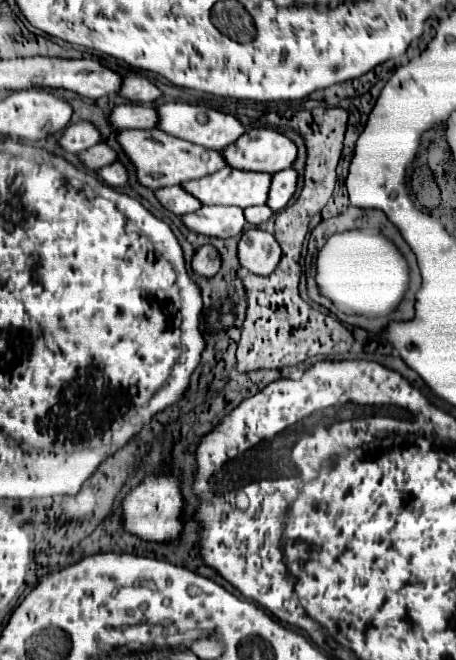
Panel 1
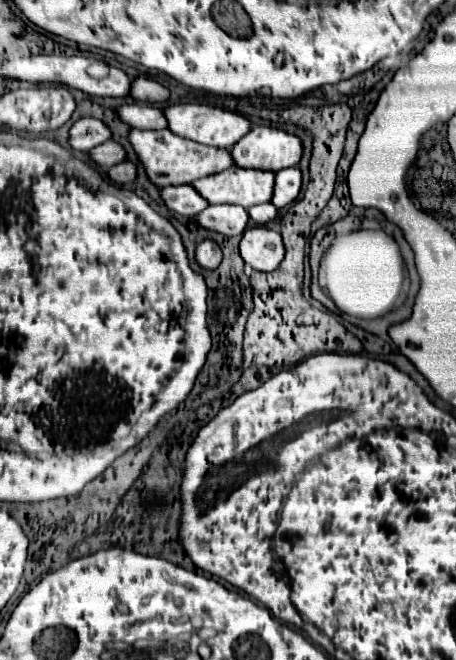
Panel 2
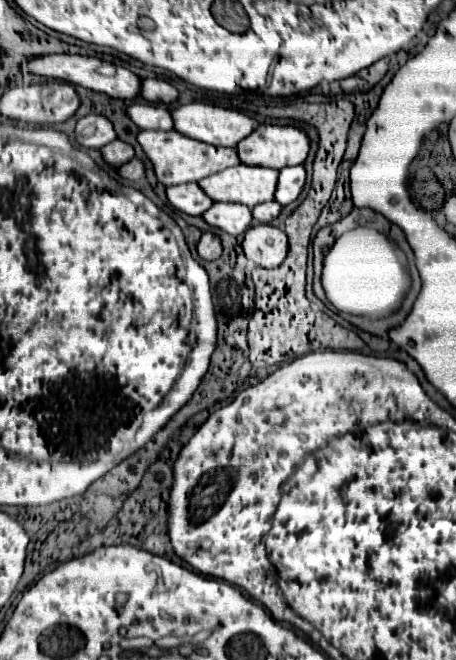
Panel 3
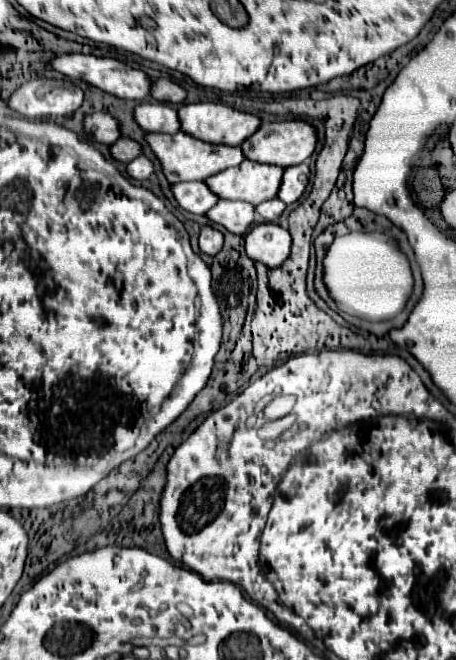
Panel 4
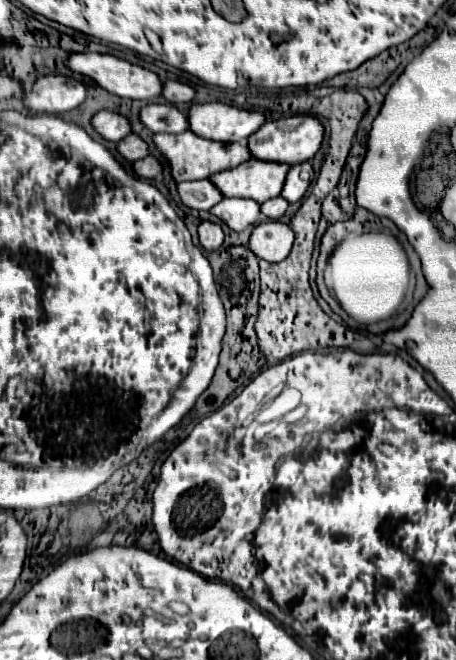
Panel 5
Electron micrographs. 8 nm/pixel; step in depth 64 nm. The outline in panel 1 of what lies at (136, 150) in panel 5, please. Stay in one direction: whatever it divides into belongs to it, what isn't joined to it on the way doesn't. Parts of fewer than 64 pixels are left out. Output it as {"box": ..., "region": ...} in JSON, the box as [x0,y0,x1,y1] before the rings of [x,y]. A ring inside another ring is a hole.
{"box":[78,142,116,170],"region":[[[98,142],[98,144],[92,146],[90,150],[80,152],[78,158],[80,158],[80,162],[82,162],[88,170],[100,170],[102,166],[108,166],[108,164],[116,162],[116,152],[114,152],[108,144]]]}

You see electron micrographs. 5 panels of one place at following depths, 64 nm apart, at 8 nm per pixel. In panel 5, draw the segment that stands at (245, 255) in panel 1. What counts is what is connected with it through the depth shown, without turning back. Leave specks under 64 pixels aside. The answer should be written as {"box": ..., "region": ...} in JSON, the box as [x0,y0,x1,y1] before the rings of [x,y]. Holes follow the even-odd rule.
{"box":[248,220,294,264],"region":[[[266,220],[252,230],[248,248],[260,260],[276,264],[276,262],[282,262],[290,254],[292,242],[294,242],[294,232],[288,224],[278,220]]]}

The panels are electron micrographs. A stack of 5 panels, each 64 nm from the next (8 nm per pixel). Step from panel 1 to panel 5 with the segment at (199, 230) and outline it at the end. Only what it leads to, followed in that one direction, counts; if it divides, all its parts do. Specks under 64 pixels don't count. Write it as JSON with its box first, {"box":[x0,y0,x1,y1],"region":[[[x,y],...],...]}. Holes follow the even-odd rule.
{"box":[210,198,260,232],"region":[[[222,198],[222,202],[218,202],[210,212],[218,220],[222,220],[230,230],[242,232],[244,228],[252,226],[258,220],[260,204],[242,198]]]}

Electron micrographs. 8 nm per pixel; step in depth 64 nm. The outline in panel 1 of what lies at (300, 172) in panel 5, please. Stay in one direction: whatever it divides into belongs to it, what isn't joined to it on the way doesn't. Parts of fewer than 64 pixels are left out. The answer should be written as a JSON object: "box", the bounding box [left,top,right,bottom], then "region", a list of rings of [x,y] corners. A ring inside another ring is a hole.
{"box":[266,170,298,212],"region":[[[282,170],[282,174],[274,174],[266,206],[270,206],[270,210],[274,212],[280,212],[288,204],[288,200],[294,196],[296,180],[298,178],[294,170]]]}

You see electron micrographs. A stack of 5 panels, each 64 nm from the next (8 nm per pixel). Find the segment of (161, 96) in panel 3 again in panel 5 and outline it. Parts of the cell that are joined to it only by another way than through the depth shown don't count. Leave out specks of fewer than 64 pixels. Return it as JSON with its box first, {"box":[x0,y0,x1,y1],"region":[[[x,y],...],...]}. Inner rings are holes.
{"box":[162,80,194,104],"region":[[[166,80],[162,84],[162,96],[170,102],[170,104],[182,104],[182,102],[190,102],[194,98],[194,90],[186,84],[174,82],[174,80]]]}

